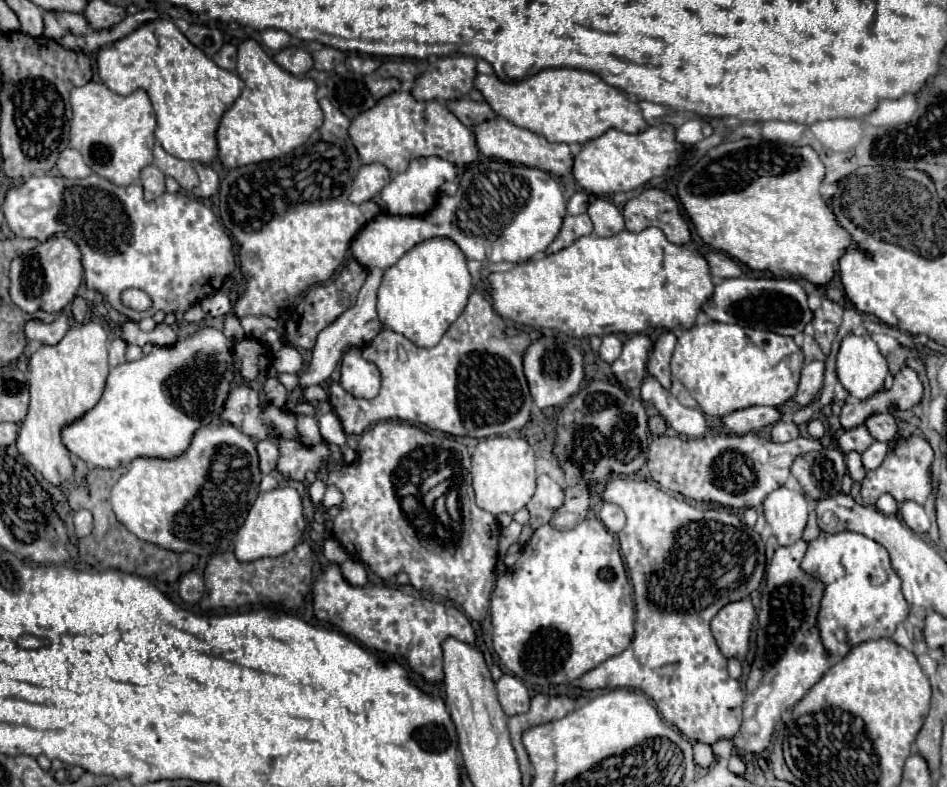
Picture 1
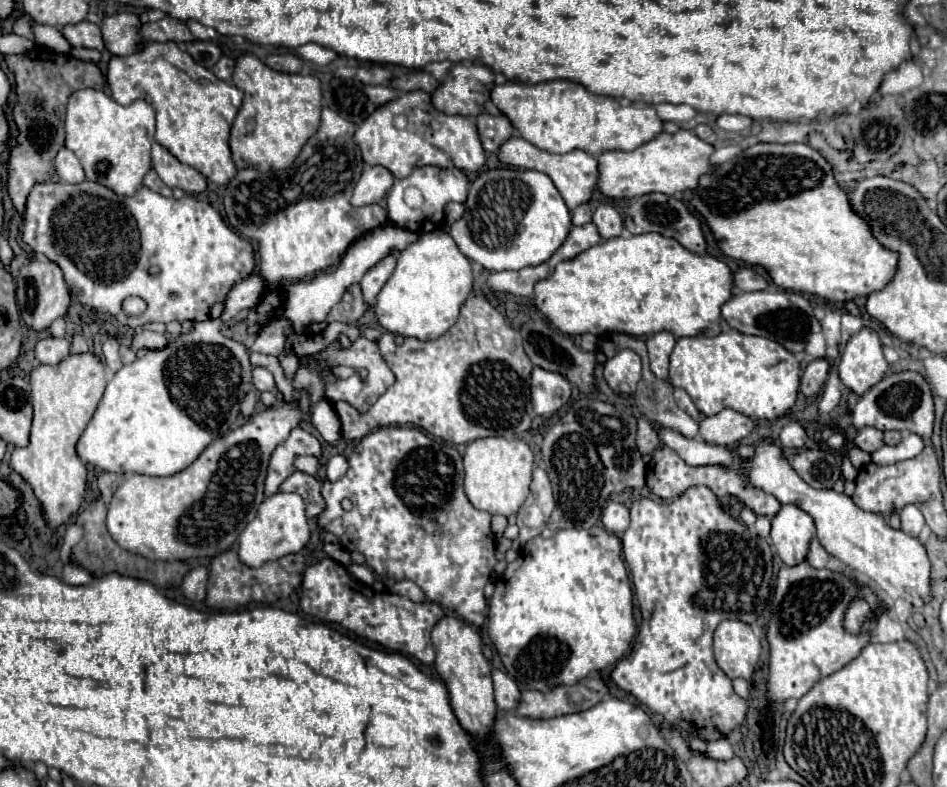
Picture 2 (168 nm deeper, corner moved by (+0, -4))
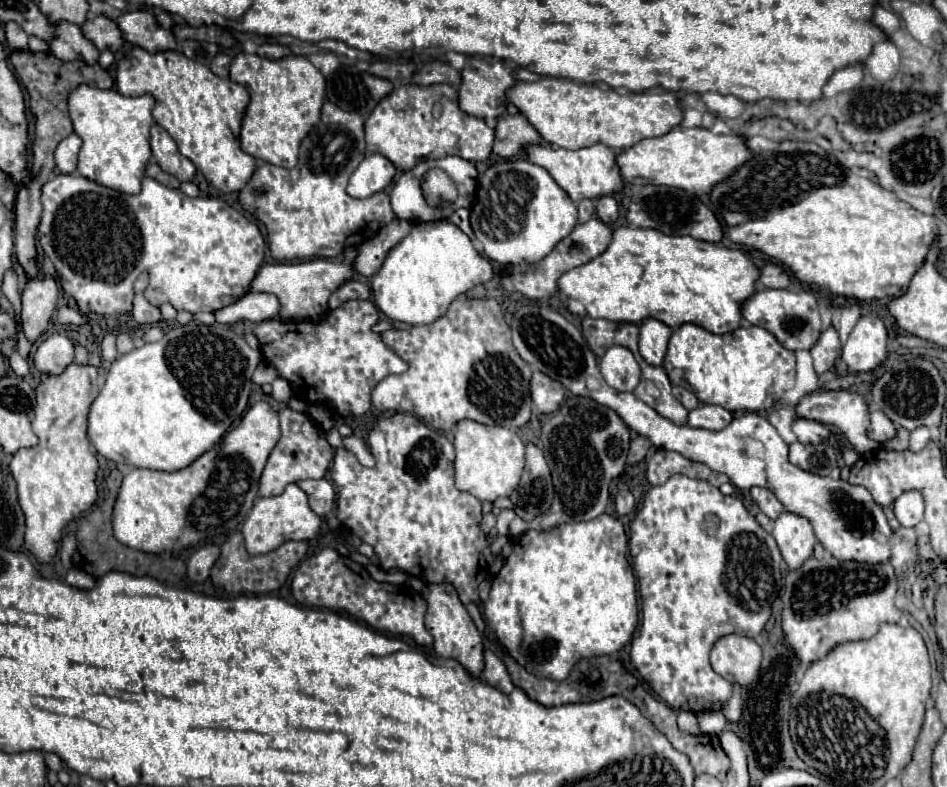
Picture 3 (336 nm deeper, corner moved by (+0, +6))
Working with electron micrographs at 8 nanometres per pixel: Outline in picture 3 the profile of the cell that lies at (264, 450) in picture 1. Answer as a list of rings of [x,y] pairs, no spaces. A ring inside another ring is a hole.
[[[290,408],[280,410],[280,428],[282,428],[282,436],[274,446],[274,450],[270,452],[270,458],[260,478],[260,490],[258,490],[260,496],[280,494],[286,484],[298,482],[302,478],[324,478],[334,458],[334,448],[328,444],[326,434],[304,412],[296,412]]]

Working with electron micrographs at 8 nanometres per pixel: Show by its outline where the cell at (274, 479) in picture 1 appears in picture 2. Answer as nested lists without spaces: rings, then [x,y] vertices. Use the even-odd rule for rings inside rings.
[[[294,472],[280,486],[282,492],[296,492],[296,494],[300,494],[308,508],[314,508],[316,506],[316,516],[320,516],[322,510],[324,510],[324,506],[326,506],[324,500],[322,500],[320,488],[322,488],[322,482],[318,480],[318,484],[316,484],[316,478],[310,476],[310,474],[304,474],[304,472]]]

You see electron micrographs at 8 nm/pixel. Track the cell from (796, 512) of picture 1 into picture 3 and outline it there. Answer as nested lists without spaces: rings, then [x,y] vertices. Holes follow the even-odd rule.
[[[784,510],[776,518],[772,536],[776,538],[782,558],[790,570],[796,570],[806,558],[812,556],[816,536],[808,518]]]

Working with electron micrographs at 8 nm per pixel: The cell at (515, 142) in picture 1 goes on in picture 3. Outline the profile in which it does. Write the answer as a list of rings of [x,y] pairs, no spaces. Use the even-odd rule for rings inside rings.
[[[526,144],[524,150],[526,150],[526,156],[530,158],[530,162],[546,168],[550,172],[550,176],[556,180],[556,184],[574,202],[578,202],[582,198],[596,198],[596,196],[612,194],[612,192],[622,190],[622,186],[624,186],[618,166],[616,166],[616,154],[604,144],[594,144],[594,146],[580,148],[580,150],[552,148],[546,144]]]

